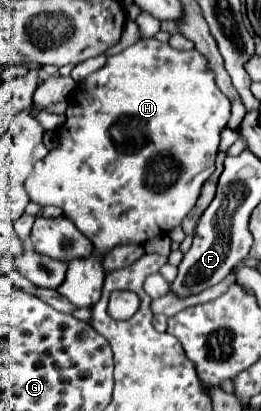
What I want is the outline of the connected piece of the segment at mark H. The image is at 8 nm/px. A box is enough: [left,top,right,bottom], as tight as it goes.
[24,38,230,308]

